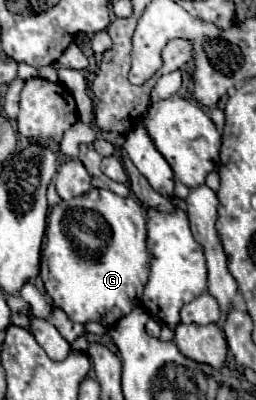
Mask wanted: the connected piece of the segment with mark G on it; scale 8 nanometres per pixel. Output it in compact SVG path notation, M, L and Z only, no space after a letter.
M90 189L82 197L58 203L48 217L44 259L48 265L44 287L56 307L60 307L76 323L94 319L106 327L114 327L116 319L130 313L132 307L140 303L142 289L150 273L150 257L146 251L146 221L142 207L132 197L118 197L108 189Z

